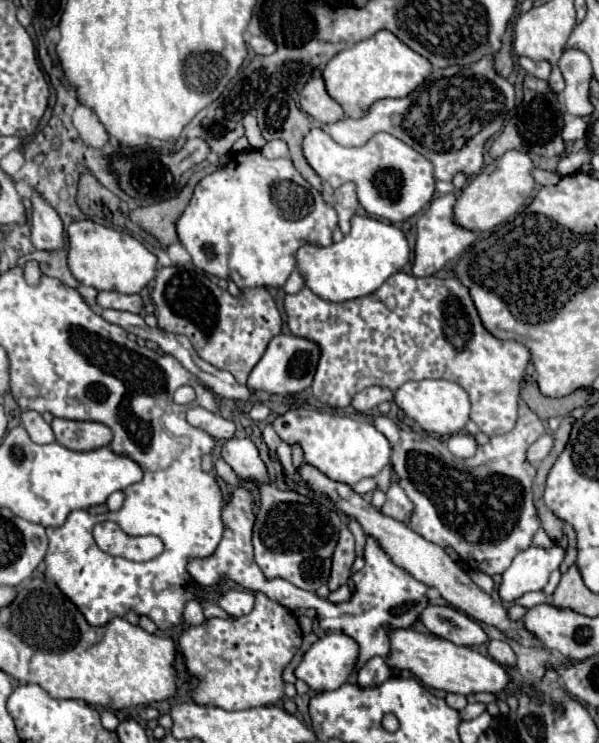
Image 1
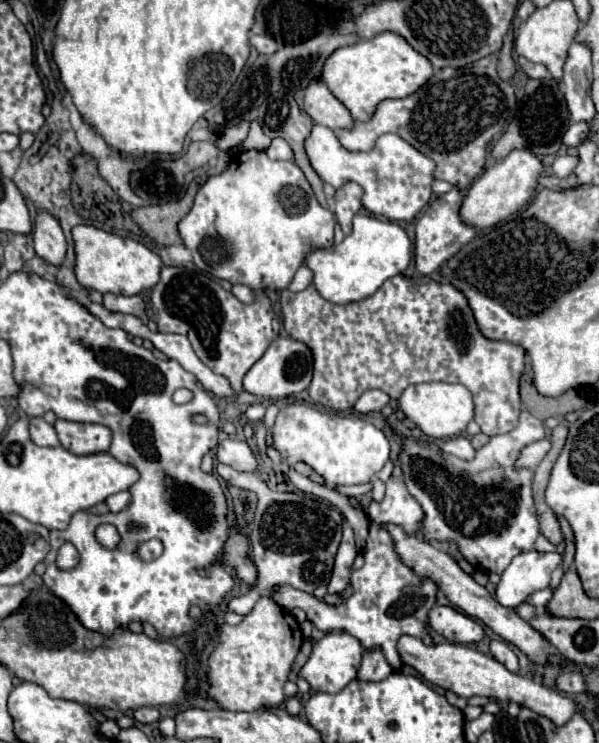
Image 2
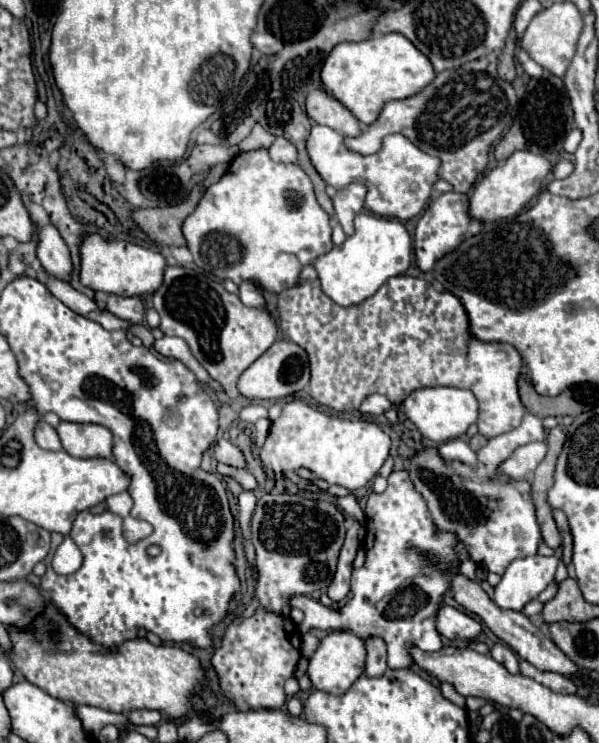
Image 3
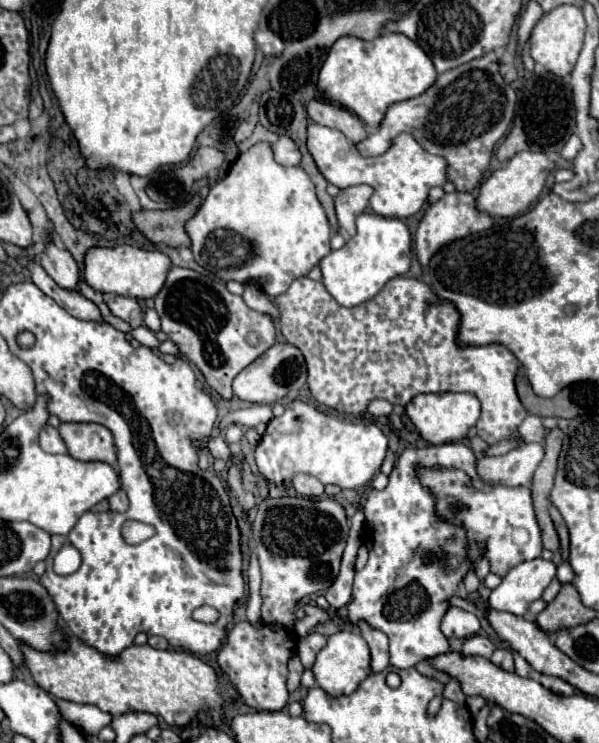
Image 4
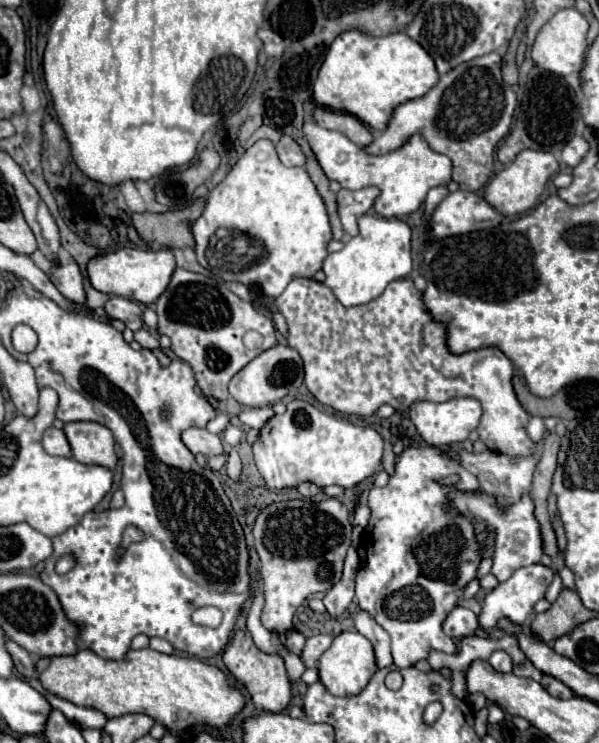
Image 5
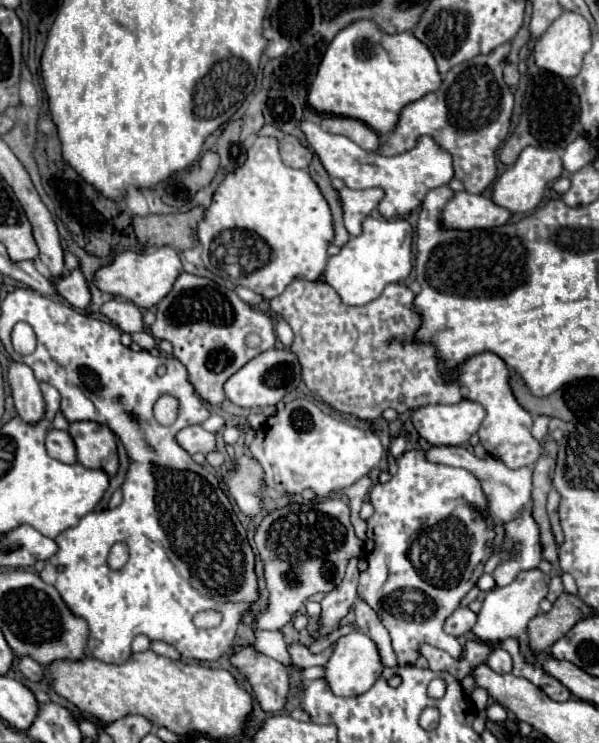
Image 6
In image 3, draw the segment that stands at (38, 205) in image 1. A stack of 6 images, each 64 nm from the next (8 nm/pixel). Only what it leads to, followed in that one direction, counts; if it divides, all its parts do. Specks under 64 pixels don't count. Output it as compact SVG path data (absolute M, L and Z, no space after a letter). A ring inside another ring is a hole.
M50 222L38 230L36 238L38 238L38 244L36 244L38 260L42 262L46 272L60 280L70 280L70 272L72 272L70 252L58 228Z

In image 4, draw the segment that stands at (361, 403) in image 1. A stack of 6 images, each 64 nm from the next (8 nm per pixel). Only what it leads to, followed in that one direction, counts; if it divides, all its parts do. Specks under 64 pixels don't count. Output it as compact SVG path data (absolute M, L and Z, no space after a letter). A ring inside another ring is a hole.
M375 399L371 401L366 408L368 414L372 414L373 417L388 416L393 411L393 405L383 399Z

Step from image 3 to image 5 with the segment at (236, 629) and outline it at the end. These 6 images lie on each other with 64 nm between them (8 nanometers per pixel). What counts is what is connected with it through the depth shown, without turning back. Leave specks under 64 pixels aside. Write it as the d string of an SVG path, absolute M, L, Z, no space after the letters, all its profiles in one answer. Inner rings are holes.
M246 628L234 630L234 636L222 654L222 662L226 664L228 672L240 684L244 684L244 688L250 694L252 704L258 712L282 712L288 706L292 694L290 694L290 680L288 680L288 674L284 668L284 660L278 654L266 654L266 652L258 650Z

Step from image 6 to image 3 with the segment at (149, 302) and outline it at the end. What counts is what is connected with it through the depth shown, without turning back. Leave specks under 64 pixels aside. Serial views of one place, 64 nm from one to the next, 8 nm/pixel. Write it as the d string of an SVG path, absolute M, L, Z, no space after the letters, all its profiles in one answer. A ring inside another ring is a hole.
M96 232L82 236L80 258L80 282L96 292L118 296L142 296L156 292L156 288L162 284L162 274L166 268L162 254L132 242L106 240Z

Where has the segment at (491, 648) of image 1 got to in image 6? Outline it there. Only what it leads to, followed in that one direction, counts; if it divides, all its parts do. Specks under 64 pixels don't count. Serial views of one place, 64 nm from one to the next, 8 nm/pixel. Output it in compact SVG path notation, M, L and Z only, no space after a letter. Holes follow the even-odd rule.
M496 648L496 650L492 650L492 654L488 658L488 666L498 674L506 674L506 672L512 672L512 658L506 650Z

